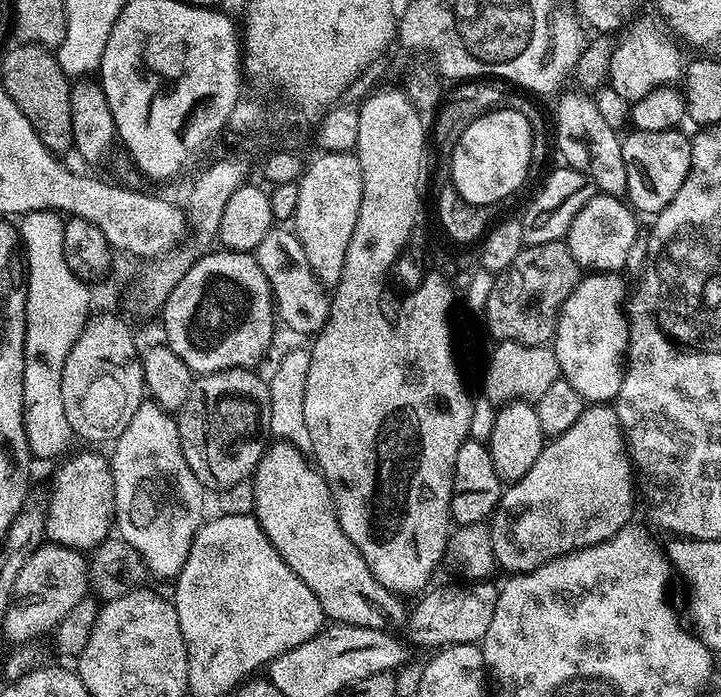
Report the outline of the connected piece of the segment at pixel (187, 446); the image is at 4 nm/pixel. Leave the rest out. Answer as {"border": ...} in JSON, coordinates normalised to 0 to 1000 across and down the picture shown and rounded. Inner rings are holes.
{"border":[[[315,532],[268,544],[264,571],[258,571],[243,598],[252,651],[275,692],[288,703],[322,700],[338,687],[343,690],[361,667],[374,631],[372,570],[362,558],[359,562],[355,557],[338,557],[333,539],[337,538]]]}

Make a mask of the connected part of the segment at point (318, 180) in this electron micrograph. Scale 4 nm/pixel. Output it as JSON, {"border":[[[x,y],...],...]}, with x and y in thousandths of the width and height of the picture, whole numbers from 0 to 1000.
{"border":[[[449,218],[434,235],[423,240],[413,263],[416,273],[408,311],[411,340],[419,347],[419,359],[424,359],[424,370],[444,406],[463,410],[472,403],[480,359],[497,319],[502,290],[502,238],[488,218]]]}

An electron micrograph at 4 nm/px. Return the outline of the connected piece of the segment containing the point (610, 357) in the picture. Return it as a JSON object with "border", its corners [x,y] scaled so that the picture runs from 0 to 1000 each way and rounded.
{"border":[[[828,390],[811,395],[802,410],[785,428],[777,455],[771,459],[768,498],[779,544],[791,548],[796,560],[811,577],[853,575],[857,560],[863,554],[863,542],[868,538],[868,506],[874,499],[871,485],[871,456],[865,439],[865,400],[859,390]]]}

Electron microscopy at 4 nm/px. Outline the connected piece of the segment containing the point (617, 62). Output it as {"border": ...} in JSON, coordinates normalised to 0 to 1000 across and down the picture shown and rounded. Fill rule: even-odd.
{"border":[[[899,34],[895,40],[885,42],[878,52],[868,53],[861,63],[856,62],[849,70],[842,119],[849,121],[850,129],[863,142],[871,143],[870,146],[885,145],[902,135],[902,129],[936,122],[945,113],[946,89],[943,92],[939,59],[920,39],[915,40]]]}

